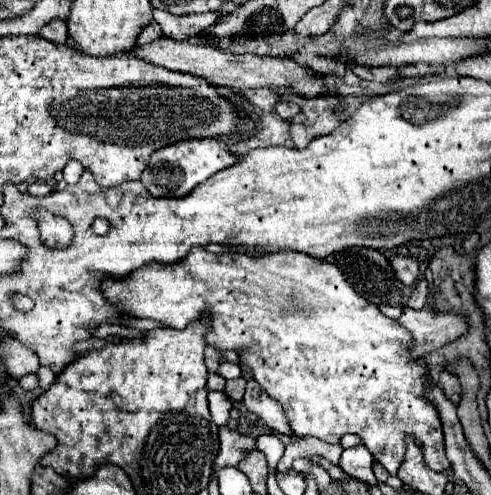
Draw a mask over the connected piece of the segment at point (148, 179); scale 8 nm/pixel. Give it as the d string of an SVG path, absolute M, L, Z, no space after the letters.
M186 140L154 152L146 170L142 172L140 182L156 198L182 198L190 194L200 182L234 164L236 156L230 154L218 140Z

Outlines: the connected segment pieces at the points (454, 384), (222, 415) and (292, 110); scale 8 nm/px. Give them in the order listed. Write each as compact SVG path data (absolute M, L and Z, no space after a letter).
M442 370L440 378L438 378L438 384L440 384L442 392L446 394L446 398L452 400L454 404L458 404L458 400L460 400L460 382L458 382L458 378L452 372Z
M208 390L208 406L210 406L210 414L212 420L222 426L228 422L228 412L232 408L230 398L224 392L216 392L216 390Z
M278 100L278 104L274 106L274 112L276 112L280 118L288 120L288 118L292 118L294 114L298 114L300 108L298 108L296 104L288 104L286 100Z

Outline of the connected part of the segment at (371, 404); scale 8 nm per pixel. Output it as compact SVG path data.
M196 246L180 262L168 266L152 262L120 280L104 278L102 294L128 316L150 318L172 328L186 328L198 320L202 312L208 312L212 330L206 342L218 350L230 348L238 352L240 366L248 366L262 390L278 400L292 434L298 438L314 436L326 444L336 444L344 434L358 434L374 460L378 460L390 476L396 476L404 460L404 438L412 434L422 444L424 460L434 472L446 472L450 468L444 454L440 418L432 404L422 400L428 366L424 360L416 362L410 358L408 330L384 316L376 304L358 296L334 264L294 250L248 256L240 252L212 254Z

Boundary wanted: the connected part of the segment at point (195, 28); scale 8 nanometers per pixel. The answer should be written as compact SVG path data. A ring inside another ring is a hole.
M154 8L154 20L162 26L164 36L174 38L188 38L194 34L200 34L204 28L210 28L210 24L222 20L226 14L222 12L208 12L208 14L192 14L192 16L172 16L164 10Z

